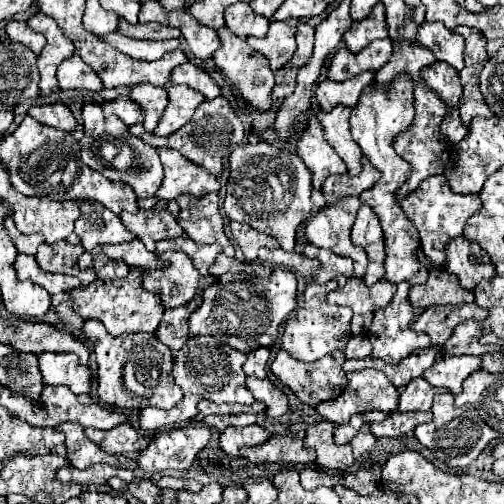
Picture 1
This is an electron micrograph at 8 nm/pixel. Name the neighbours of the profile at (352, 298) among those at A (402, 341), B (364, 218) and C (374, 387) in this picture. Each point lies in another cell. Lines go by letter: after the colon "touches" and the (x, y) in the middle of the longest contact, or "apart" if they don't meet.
A: touches (382, 308)
B: touches (370, 285)
C: apart

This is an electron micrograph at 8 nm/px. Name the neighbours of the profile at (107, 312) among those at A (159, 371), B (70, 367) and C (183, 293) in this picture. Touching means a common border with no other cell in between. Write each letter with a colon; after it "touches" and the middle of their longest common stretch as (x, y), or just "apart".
A: touches (120, 334)
B: apart
C: touches (152, 290)

